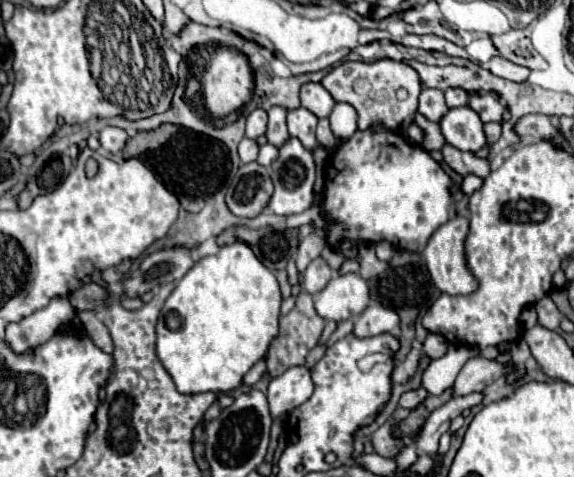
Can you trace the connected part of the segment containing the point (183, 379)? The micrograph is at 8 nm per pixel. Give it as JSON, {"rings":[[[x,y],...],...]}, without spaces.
{"rings":[[[234,242],[224,246],[220,254],[206,256],[190,268],[176,284],[170,298],[164,302],[158,320],[158,358],[172,376],[178,392],[230,392],[240,386],[242,376],[266,356],[270,342],[278,334],[280,316],[280,286],[274,274],[250,252],[248,244]]]}

